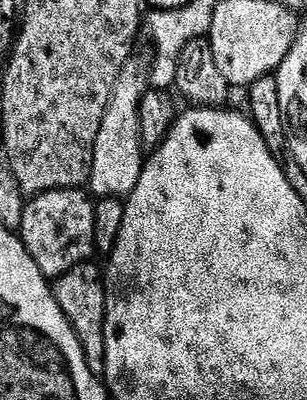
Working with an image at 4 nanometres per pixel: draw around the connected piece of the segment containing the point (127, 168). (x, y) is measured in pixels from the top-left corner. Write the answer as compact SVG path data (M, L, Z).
M137 55L130 56L115 83L109 106L103 115L103 127L99 127L99 136L95 139L95 155L87 186L94 198L125 199L131 191L135 191L135 183L139 183L139 175L147 160L146 150L141 147L139 107L150 85L146 62L144 65Z

